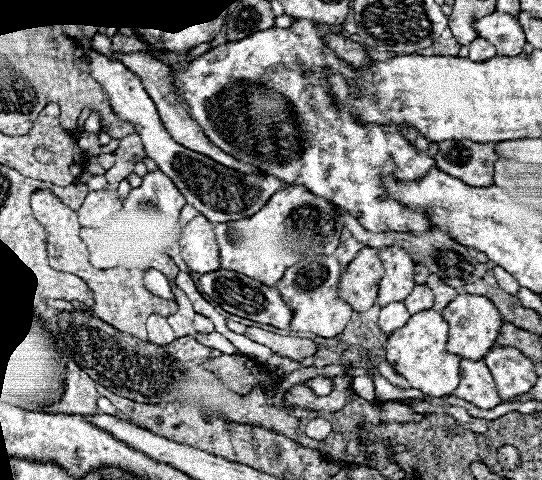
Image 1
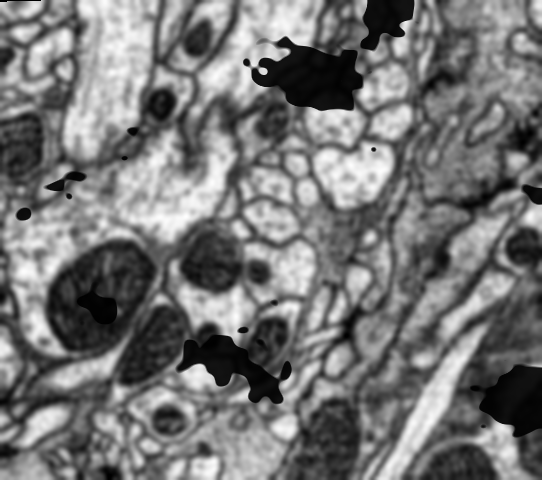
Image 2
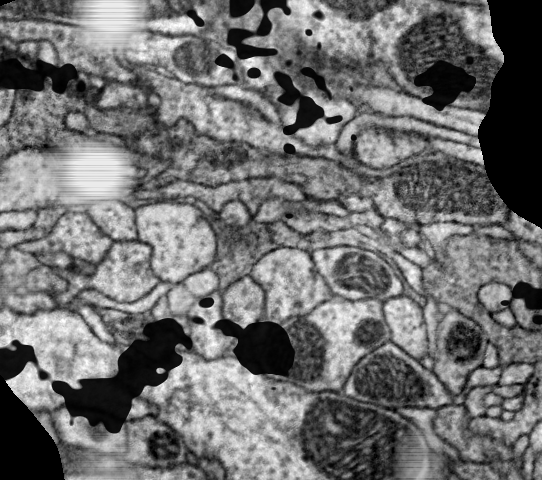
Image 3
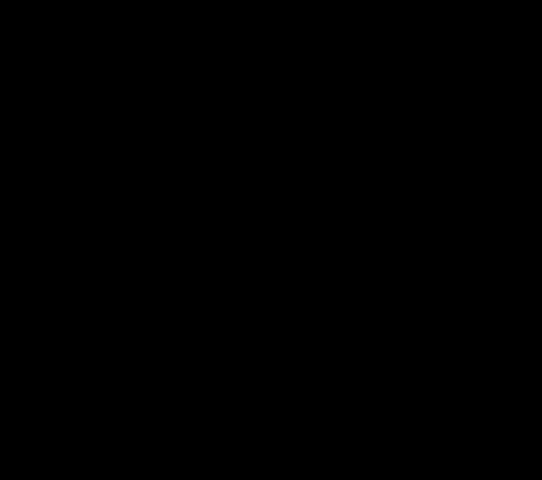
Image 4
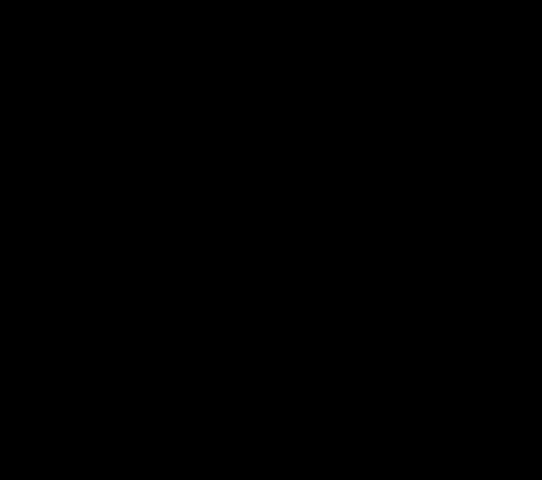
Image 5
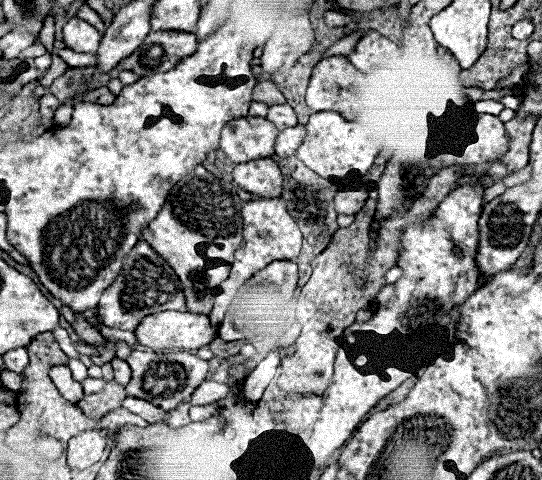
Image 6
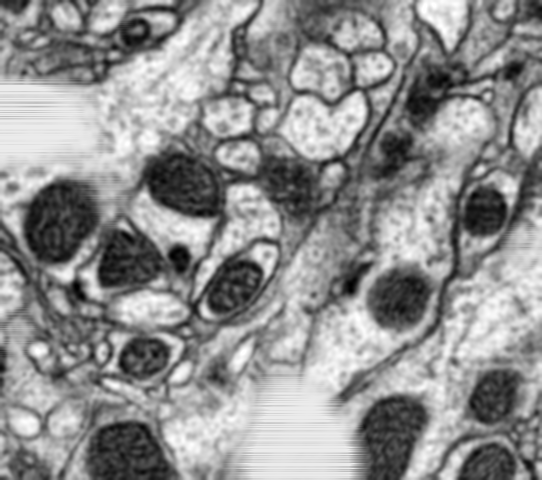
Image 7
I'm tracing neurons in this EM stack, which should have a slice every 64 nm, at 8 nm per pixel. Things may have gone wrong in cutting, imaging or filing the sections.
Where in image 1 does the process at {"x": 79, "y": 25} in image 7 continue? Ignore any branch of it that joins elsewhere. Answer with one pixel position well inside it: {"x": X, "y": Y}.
{"x": 480, "y": 50}

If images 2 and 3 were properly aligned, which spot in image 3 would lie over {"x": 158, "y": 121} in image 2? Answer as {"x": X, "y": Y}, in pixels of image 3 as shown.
{"x": 179, "y": 441}

